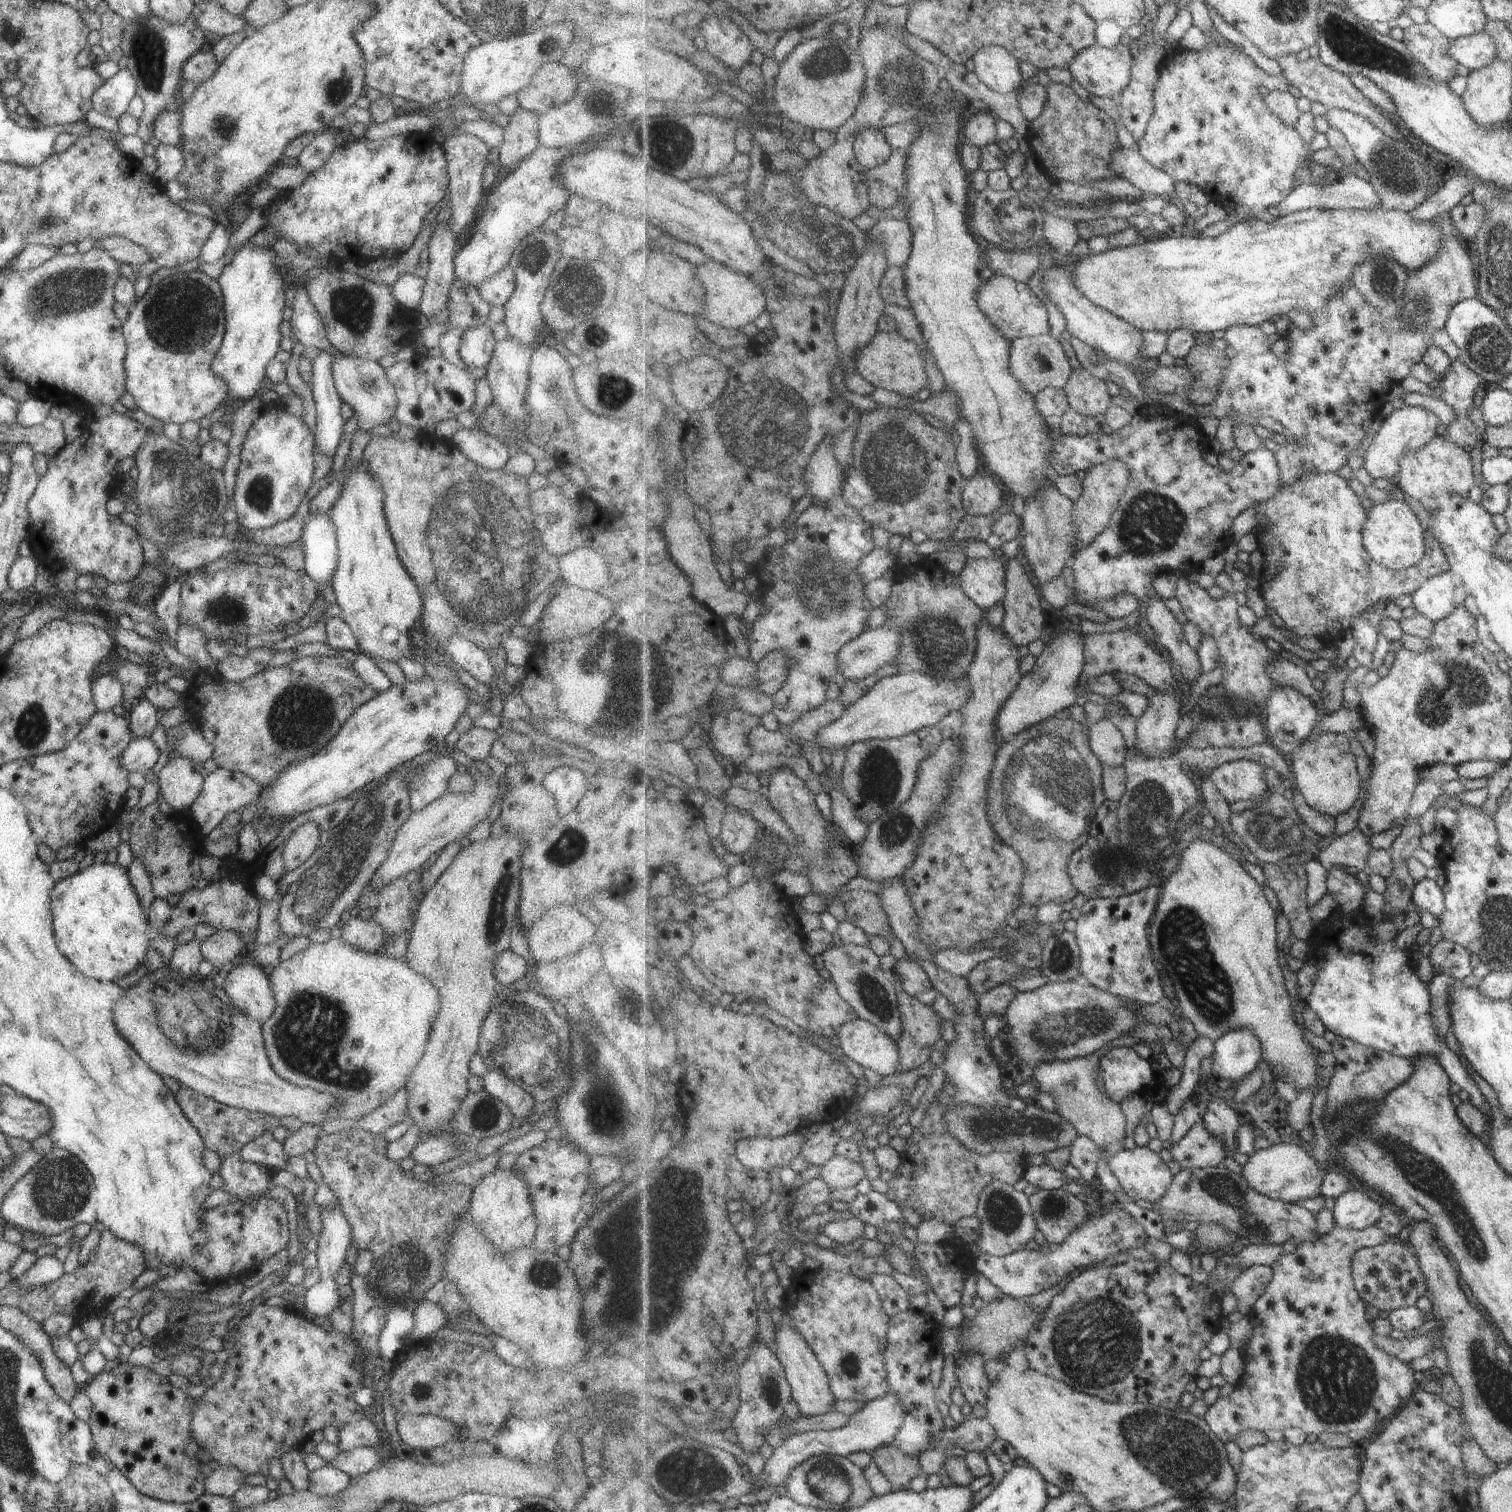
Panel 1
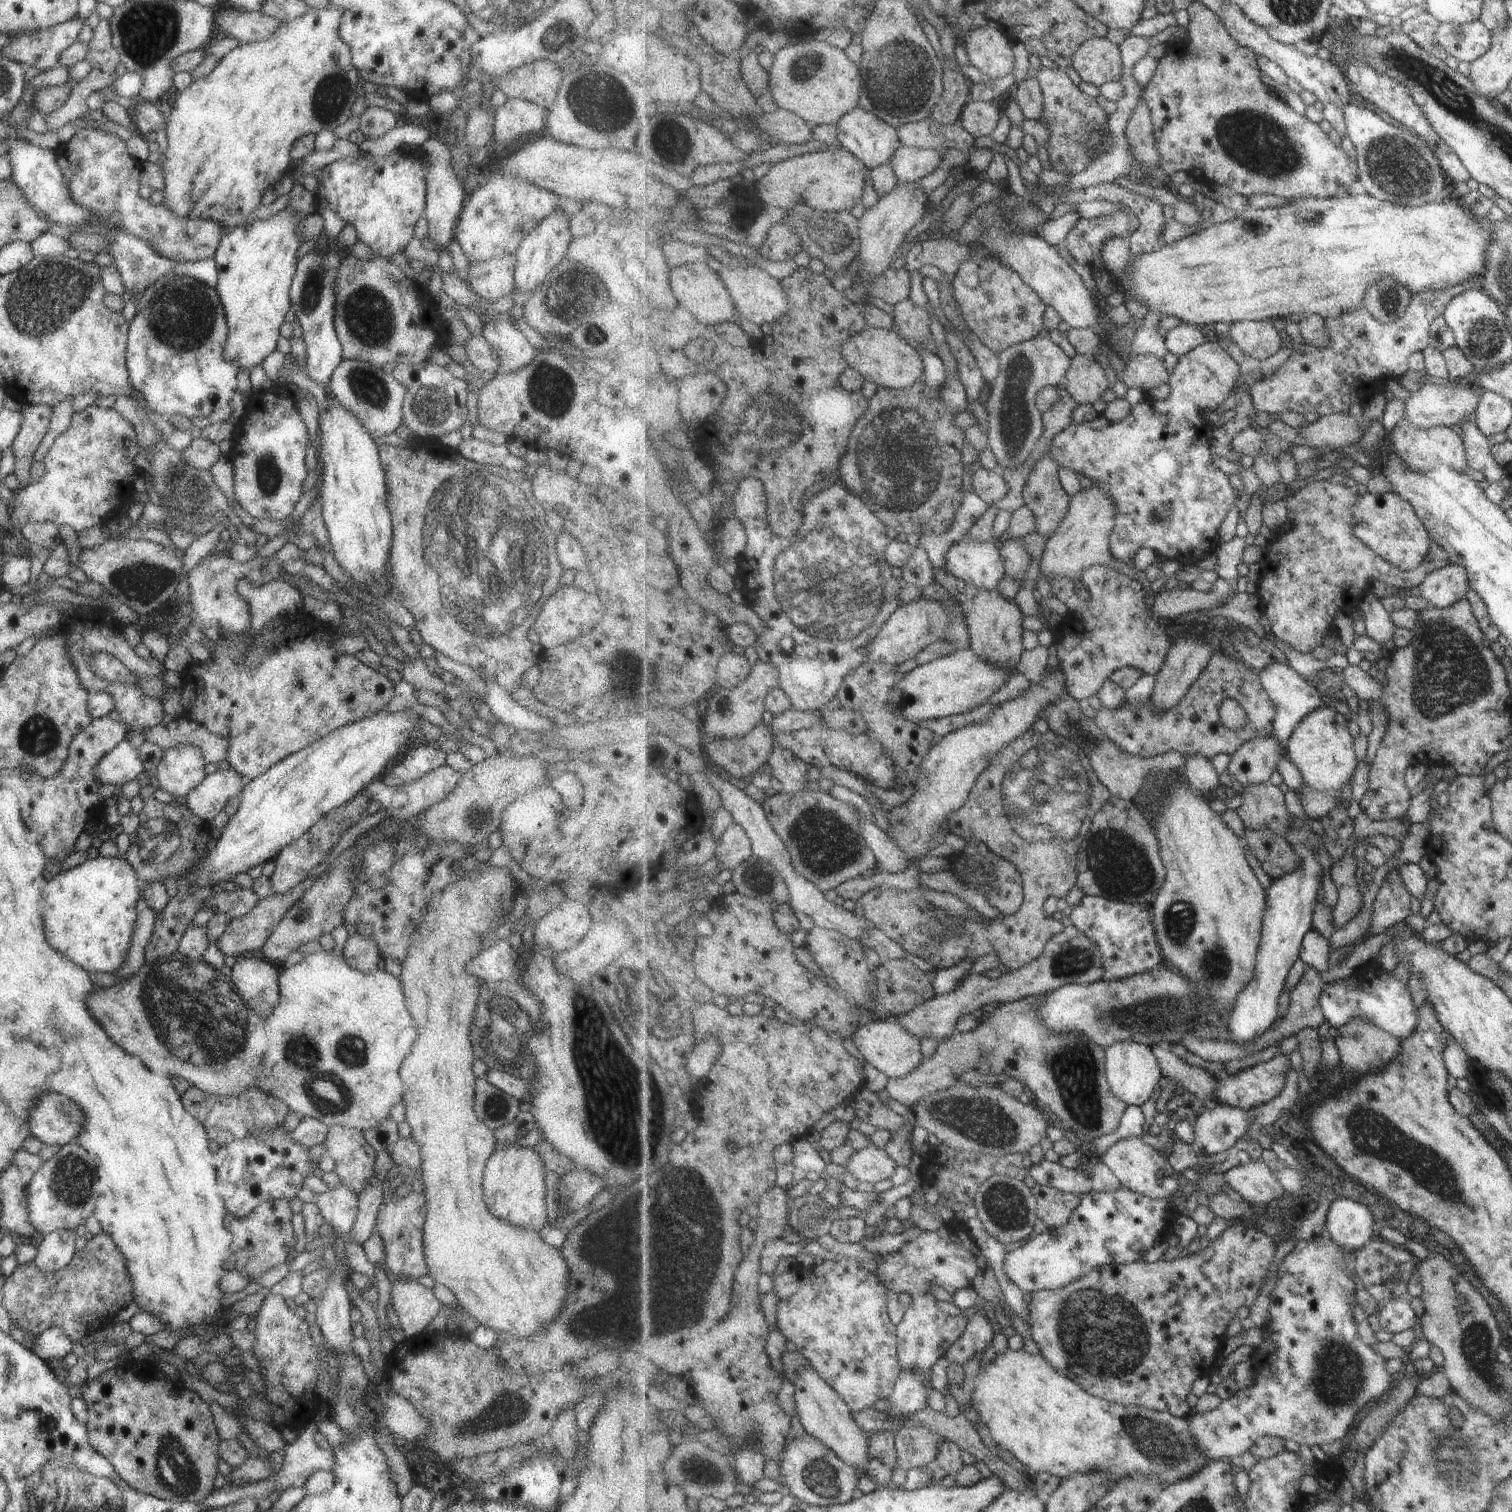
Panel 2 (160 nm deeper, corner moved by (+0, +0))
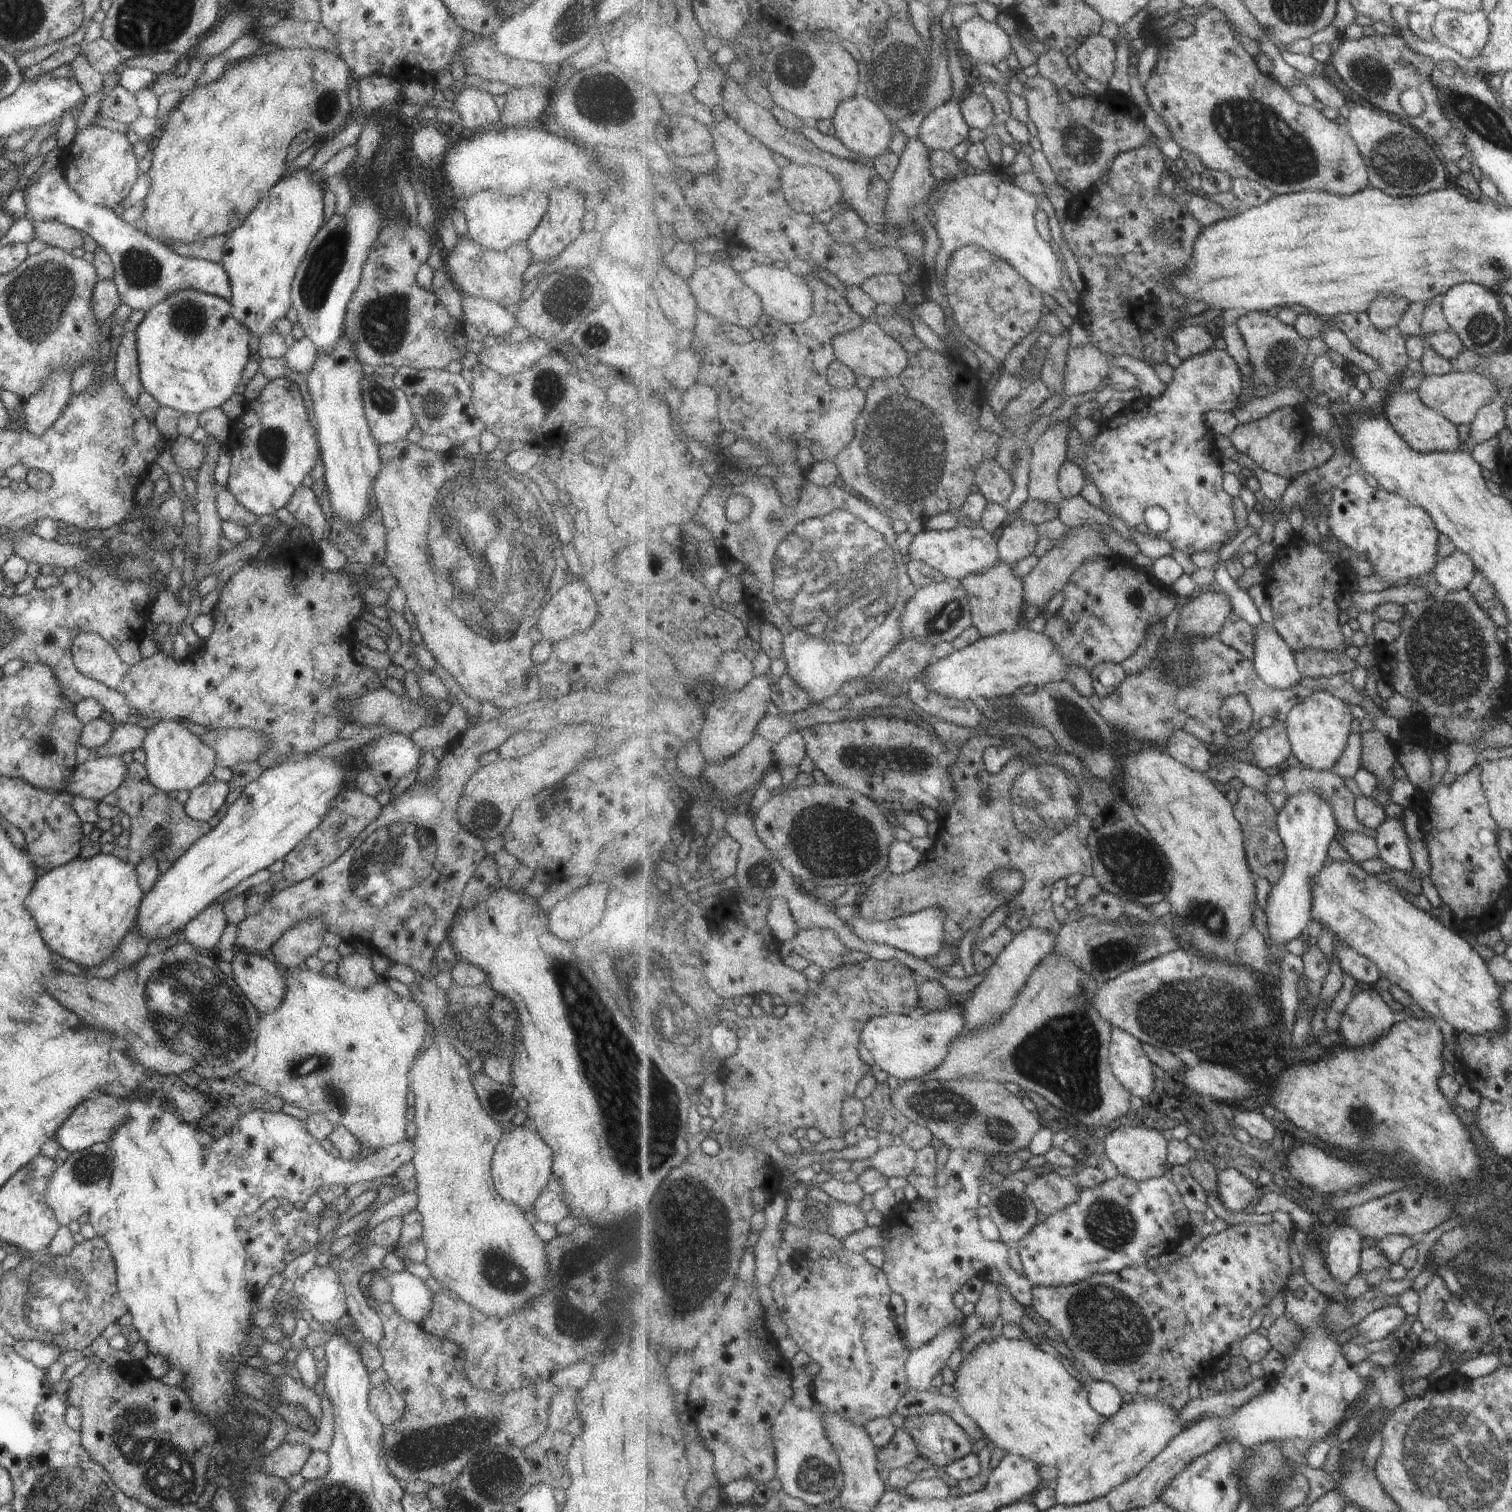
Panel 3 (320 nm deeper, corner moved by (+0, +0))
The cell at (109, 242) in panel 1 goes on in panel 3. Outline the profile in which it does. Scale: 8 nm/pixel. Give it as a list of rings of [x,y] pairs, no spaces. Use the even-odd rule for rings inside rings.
[[[42,220],[33,221],[34,239],[46,244],[47,247],[59,247],[70,253],[73,249],[83,246],[84,234],[77,229],[65,226],[57,221]]]

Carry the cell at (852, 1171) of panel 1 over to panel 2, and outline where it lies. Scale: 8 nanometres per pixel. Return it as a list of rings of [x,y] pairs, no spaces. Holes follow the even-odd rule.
[[[873,1144],[857,1151],[851,1161],[844,1165],[852,1175],[874,1185],[882,1180],[891,1179],[899,1166],[885,1148]]]

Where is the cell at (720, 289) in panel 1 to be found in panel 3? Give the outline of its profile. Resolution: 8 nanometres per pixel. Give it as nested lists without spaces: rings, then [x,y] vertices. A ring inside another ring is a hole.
[[[773,264],[768,266],[756,266],[745,272],[740,272],[744,282],[760,296],[764,302],[764,312],[776,321],[792,325],[804,323],[810,320],[816,313],[815,296],[812,296],[812,288],[808,284],[808,276],[796,276],[790,268],[785,265]]]

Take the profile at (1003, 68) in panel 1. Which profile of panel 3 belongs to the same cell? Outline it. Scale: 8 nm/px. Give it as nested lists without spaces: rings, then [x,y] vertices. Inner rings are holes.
[[[977,14],[959,29],[962,50],[974,63],[994,65],[1014,52],[1010,34],[998,24]]]

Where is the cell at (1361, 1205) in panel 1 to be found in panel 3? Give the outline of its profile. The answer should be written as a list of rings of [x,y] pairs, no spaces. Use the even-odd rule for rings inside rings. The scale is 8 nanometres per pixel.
[[[1338,1224],[1330,1235],[1327,1267],[1340,1283],[1349,1285],[1362,1271],[1363,1250],[1369,1243],[1352,1224]]]

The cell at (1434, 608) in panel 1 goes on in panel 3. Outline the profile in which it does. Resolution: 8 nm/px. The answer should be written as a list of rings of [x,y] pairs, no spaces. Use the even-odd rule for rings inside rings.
[[[1454,552],[1452,556],[1443,558],[1436,564],[1435,576],[1442,589],[1449,592],[1458,592],[1466,589],[1474,577],[1475,564],[1470,556],[1462,552]]]

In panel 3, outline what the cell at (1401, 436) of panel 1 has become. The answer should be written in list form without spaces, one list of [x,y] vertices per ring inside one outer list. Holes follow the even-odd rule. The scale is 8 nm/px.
[[[1453,371],[1446,375],[1428,375],[1419,386],[1422,401],[1442,414],[1453,424],[1467,425],[1475,423],[1479,412],[1502,392],[1491,377],[1484,377],[1476,372],[1464,373]]]

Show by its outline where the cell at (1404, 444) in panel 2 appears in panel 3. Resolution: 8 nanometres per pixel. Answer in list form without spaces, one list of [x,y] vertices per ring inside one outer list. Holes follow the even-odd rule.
[[[1394,383],[1388,396],[1387,418],[1392,422],[1396,431],[1406,440],[1412,448],[1422,453],[1435,451],[1454,451],[1460,446],[1458,432],[1454,424],[1446,417],[1427,406],[1421,398],[1418,389],[1404,392],[1399,389],[1400,383]]]

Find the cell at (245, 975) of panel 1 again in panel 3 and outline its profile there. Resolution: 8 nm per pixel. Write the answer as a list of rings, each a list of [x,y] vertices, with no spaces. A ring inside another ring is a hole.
[[[235,949],[231,964],[233,980],[261,1016],[275,1012],[282,1005],[286,995],[285,980],[269,955]]]

